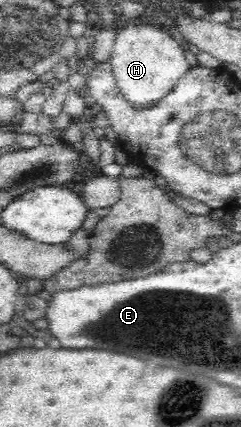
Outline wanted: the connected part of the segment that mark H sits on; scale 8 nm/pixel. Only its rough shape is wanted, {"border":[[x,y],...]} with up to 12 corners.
{"border":[[116,30],[117,90],[150,111],[190,67],[168,32]]}

